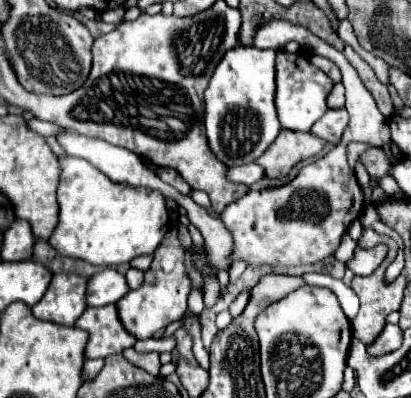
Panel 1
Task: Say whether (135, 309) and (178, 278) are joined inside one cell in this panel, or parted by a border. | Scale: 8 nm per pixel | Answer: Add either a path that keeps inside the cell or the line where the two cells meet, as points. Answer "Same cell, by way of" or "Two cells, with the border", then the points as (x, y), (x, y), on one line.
Same cell, by way of (147, 311)

